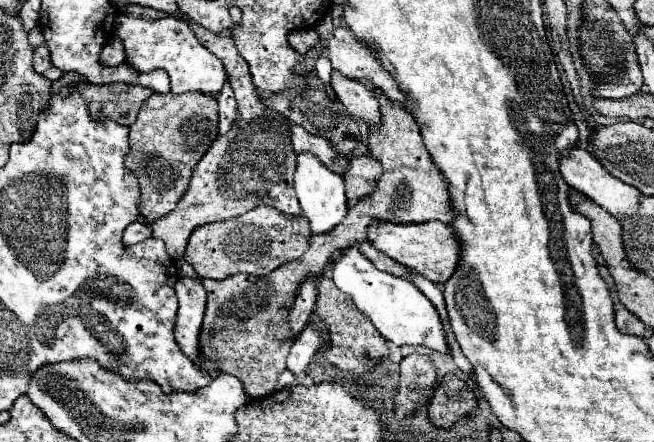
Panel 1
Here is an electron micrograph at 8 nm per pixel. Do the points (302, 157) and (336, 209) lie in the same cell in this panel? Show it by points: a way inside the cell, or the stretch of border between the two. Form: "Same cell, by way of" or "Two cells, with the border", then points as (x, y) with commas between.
Same cell, by way of (322, 184)

